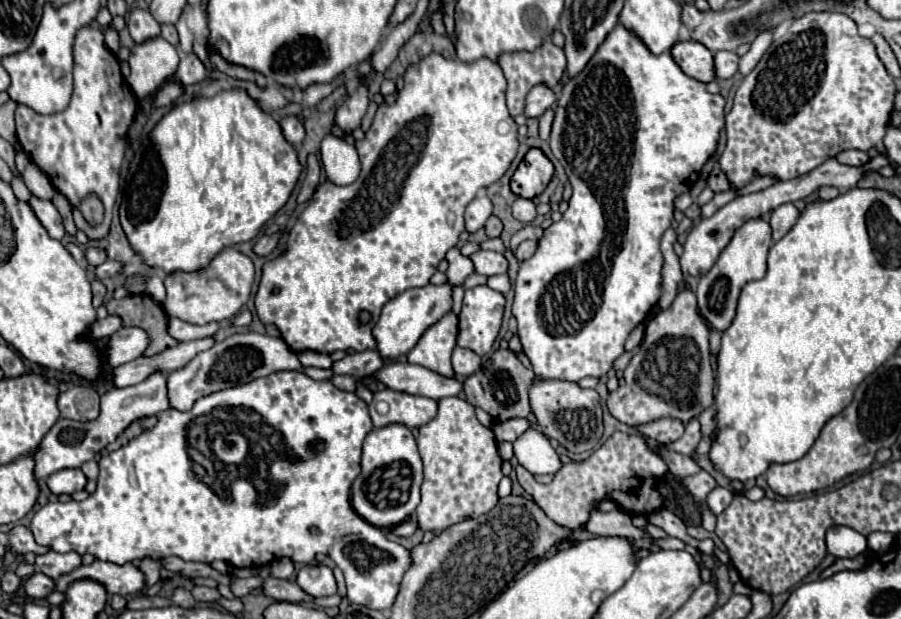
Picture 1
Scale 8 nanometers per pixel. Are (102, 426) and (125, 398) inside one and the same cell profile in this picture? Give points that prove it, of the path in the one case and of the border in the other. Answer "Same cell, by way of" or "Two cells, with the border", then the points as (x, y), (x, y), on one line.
Same cell, by way of (112, 409)

